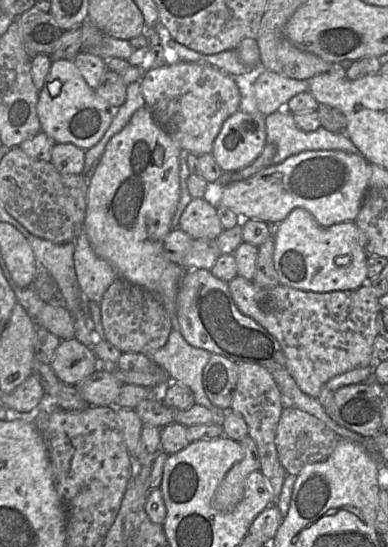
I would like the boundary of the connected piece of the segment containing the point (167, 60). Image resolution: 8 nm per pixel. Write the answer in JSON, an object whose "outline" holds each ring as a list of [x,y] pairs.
{"outline":[[[160,23],[155,25],[159,35],[161,44],[157,33],[144,25],[143,35],[146,36],[148,40],[148,45],[150,46],[150,51],[146,54],[141,65],[142,76],[146,70],[151,68],[161,67],[165,64],[174,64],[180,61],[180,58],[176,51],[169,46],[169,42],[172,39],[167,28]]]}

